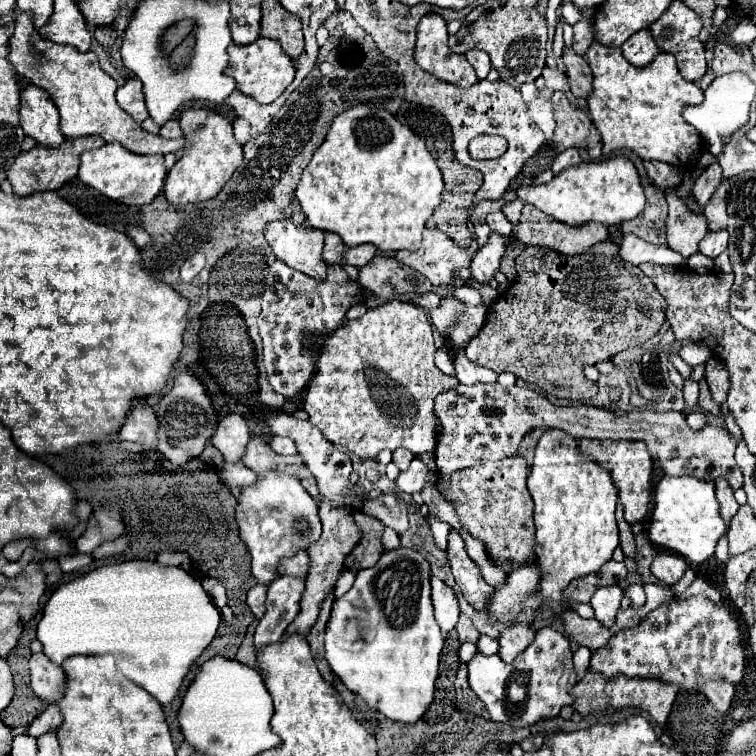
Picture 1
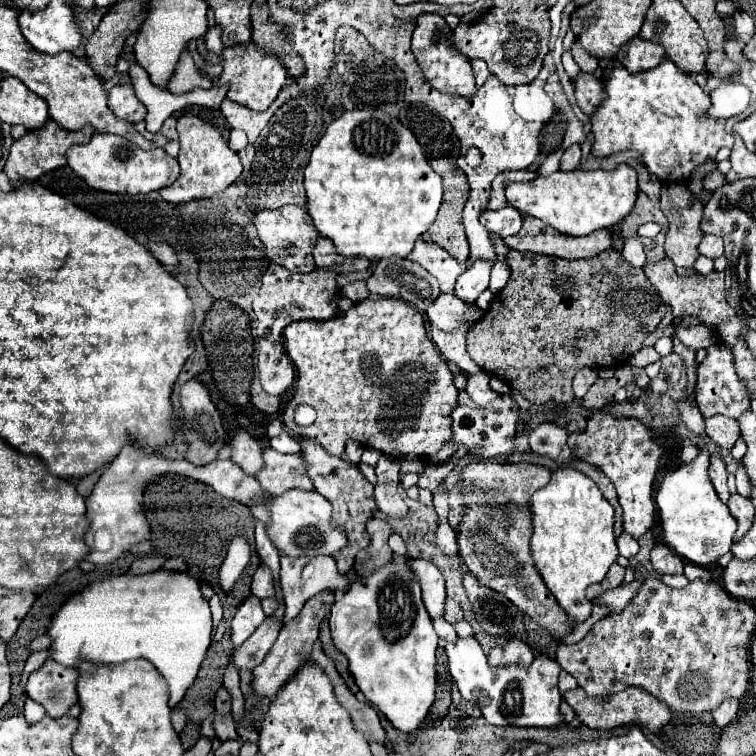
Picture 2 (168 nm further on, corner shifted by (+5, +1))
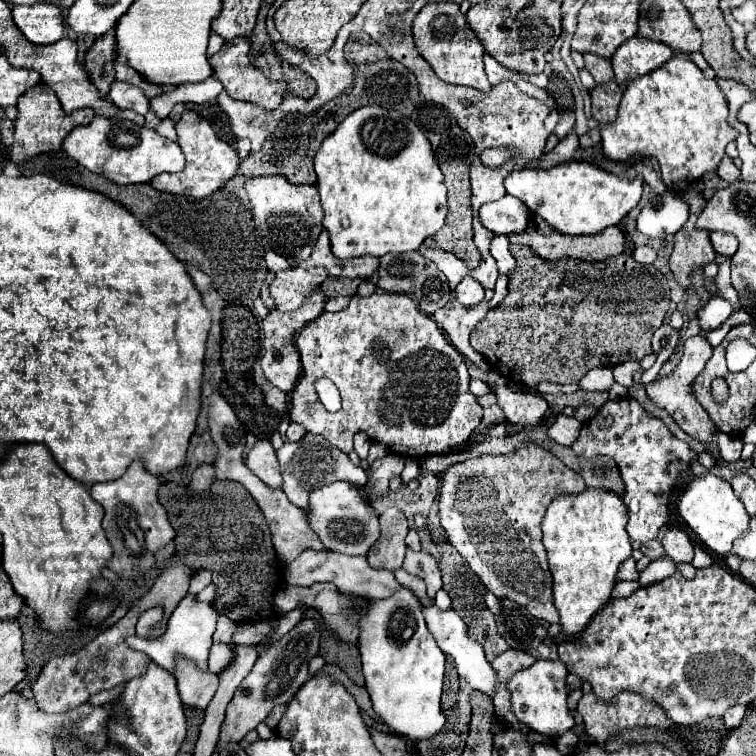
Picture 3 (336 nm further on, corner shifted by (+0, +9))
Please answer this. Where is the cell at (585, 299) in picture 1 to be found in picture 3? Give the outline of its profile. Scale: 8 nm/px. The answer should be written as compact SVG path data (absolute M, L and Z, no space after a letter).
M511 245L511 253L517 259L517 267L509 275L509 293L471 333L471 347L477 349L503 379L535 391L543 381L557 385L577 383L593 367L639 361L651 353L651 337L669 311L669 285L653 265L637 263L627 253L591 263L579 259L547 261L525 245Z

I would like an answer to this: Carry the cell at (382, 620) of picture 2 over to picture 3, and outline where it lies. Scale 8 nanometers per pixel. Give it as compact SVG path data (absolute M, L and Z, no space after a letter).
M399 587L387 599L369 599L359 619L359 651L375 713L395 733L413 741L427 739L441 731L445 715L441 711L441 689L445 655L427 629L423 607L409 587Z

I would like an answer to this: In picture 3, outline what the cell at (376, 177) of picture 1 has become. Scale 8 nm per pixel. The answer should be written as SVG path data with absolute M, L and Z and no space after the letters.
M369 105L347 115L319 147L315 155L315 173L321 207L325 211L323 227L329 231L331 251L339 259L417 251L427 237L433 237L435 231L443 227L447 213L447 187L433 157L431 143L411 119L395 109Z

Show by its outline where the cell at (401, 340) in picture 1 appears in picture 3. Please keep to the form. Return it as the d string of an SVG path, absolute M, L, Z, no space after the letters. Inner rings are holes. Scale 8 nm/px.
M373 293L373 295L369 295L369 297L353 295L351 303L349 303L343 311L337 311L337 313L327 313L327 311L325 311L325 313L319 315L315 321L309 321L309 323L299 331L299 335L297 335L297 339L295 339L295 347L297 347L297 351L299 351L299 355L301 355L303 373L301 373L301 377L299 377L299 383L297 383L295 391L293 391L289 417L291 417L291 421L303 425L309 433L325 437L333 447L341 449L343 453L351 453L351 449L353 449L353 435L355 435L357 431L365 431L371 441L379 441L379 443L387 445L387 447L391 449L391 453L401 455L401 457L417 457L417 459L421 459L421 457L425 457L425 455L449 453L449 451L455 451L455 449L463 447L463 445L469 441L469 437L473 435L473 431L477 429L479 421L481 421L483 409L481 409L479 403L475 401L475 395L469 391L469 379L471 379L471 377L469 377L469 373L467 373L463 355L459 355L459 351L455 351L455 347L449 343L449 339L447 339L447 337L443 335L443 331L437 327L437 323L435 323L429 315L421 313L419 307L417 307L417 303L415 303L409 295L405 295L405 293ZM321 377L331 379L331 381L337 385L337 389L341 391L343 407L341 407L337 413L329 413L329 411L321 405L321 401L319 401L319 397L317 397L315 381L321 379ZM307 403L315 405L315 413L307 413L307 411L305 411L305 405L307 405Z

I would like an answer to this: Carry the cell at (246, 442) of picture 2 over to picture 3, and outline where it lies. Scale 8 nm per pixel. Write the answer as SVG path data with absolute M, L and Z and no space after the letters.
M257 439L257 443L247 453L245 465L269 487L281 487L281 471L275 457L275 449L269 439Z

